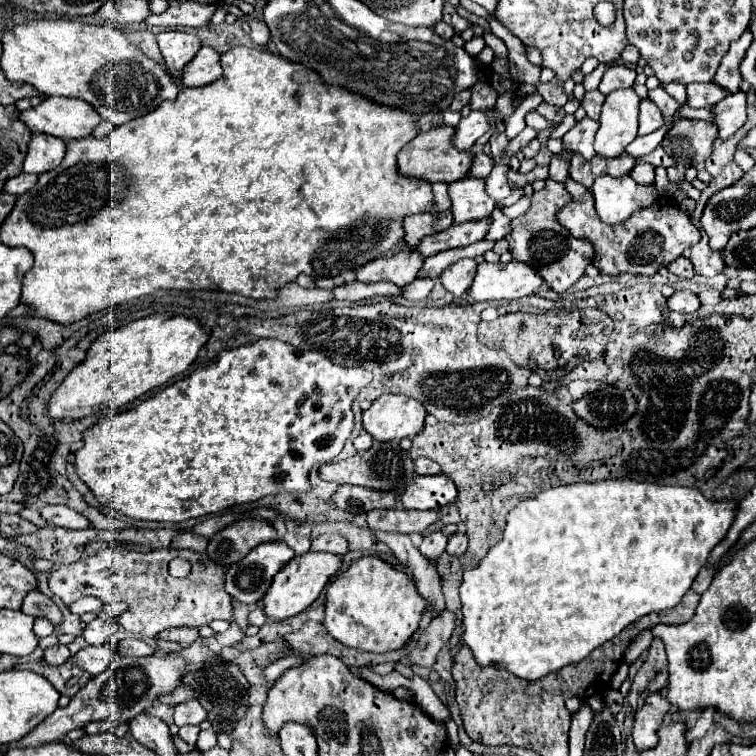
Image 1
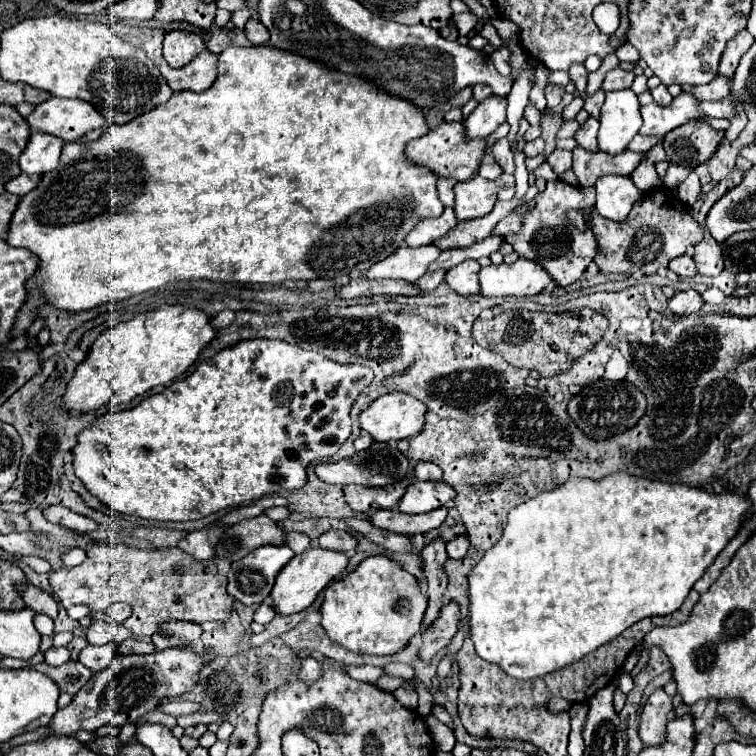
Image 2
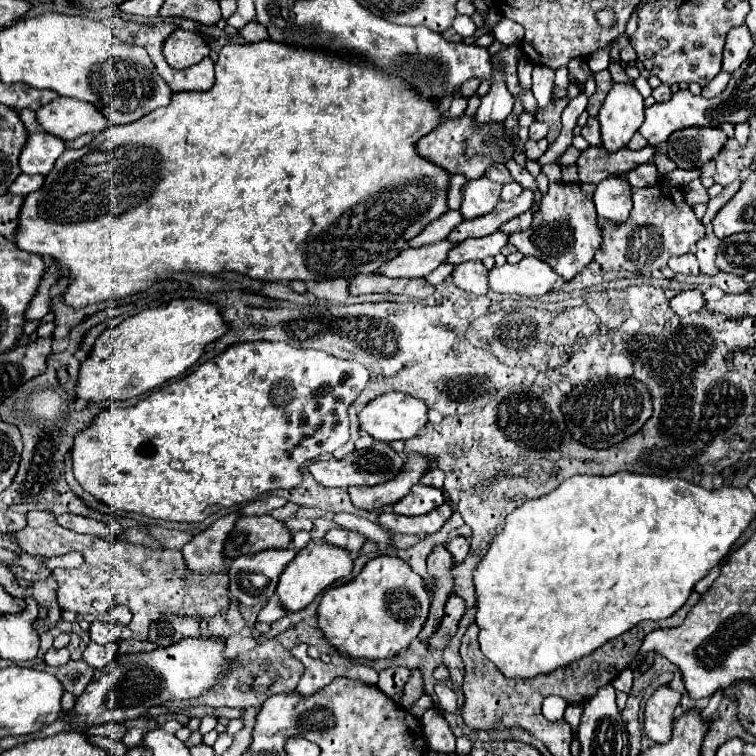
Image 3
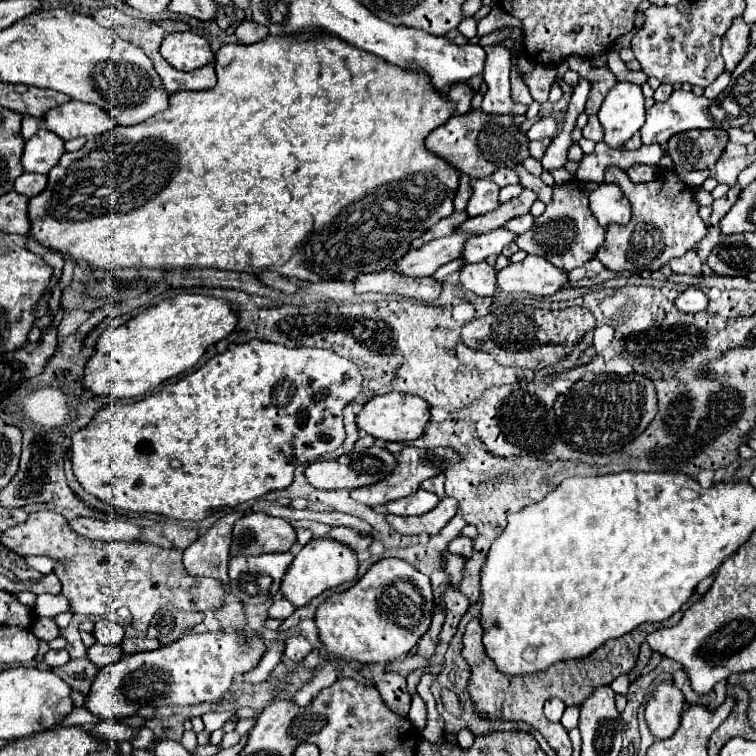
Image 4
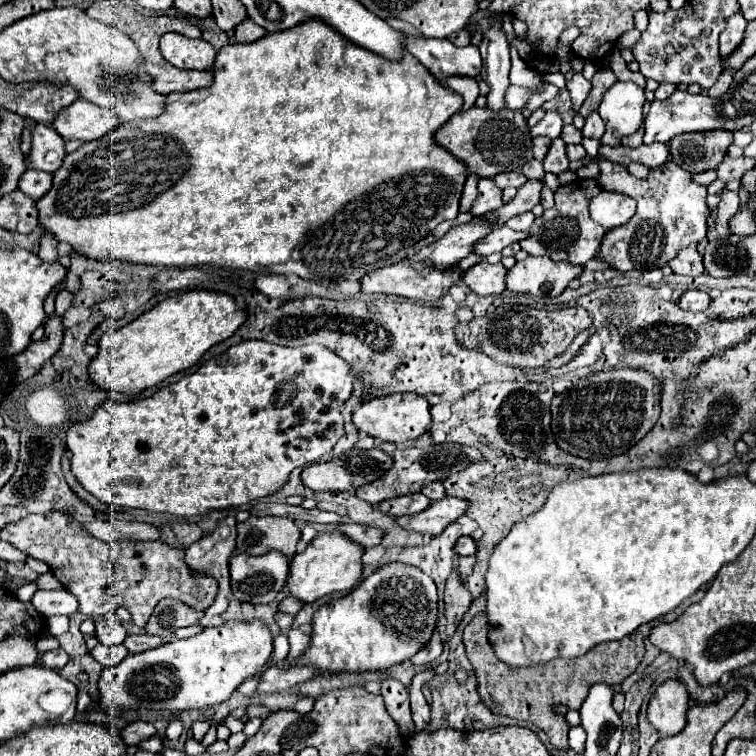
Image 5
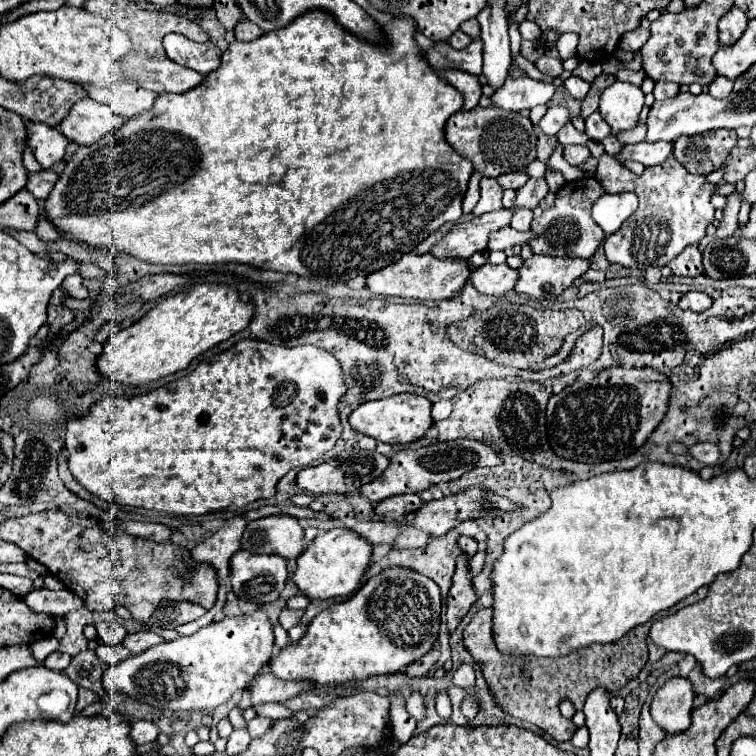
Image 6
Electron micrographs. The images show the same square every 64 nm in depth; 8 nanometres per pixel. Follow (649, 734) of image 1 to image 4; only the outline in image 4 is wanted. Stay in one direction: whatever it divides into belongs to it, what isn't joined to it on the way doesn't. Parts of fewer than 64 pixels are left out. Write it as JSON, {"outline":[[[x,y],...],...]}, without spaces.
{"outline":[[[662,682],[646,702],[646,724],[656,740],[670,738],[680,722],[684,694],[672,684]]]}

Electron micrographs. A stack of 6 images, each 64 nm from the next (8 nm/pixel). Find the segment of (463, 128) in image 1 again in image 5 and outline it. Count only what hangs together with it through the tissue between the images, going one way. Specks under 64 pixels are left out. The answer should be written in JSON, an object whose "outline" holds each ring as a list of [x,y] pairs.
{"outline":[[[494,22],[494,26],[484,34],[484,40],[480,42],[482,52],[482,80],[490,86],[490,92],[486,96],[486,108],[490,110],[504,110],[506,100],[504,94],[510,86],[508,74],[510,74],[510,50],[508,40],[502,32],[502,24]]]}

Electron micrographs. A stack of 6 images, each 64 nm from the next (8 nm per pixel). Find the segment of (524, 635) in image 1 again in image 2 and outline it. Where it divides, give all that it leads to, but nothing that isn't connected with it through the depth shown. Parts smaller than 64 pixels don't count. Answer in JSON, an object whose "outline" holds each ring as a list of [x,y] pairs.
{"outline":[[[626,472],[610,474],[602,480],[590,478],[570,478],[566,484],[542,492],[536,498],[530,498],[508,512],[508,522],[502,532],[502,538],[482,556],[482,560],[468,572],[468,626],[470,626],[470,640],[474,642],[476,654],[492,664],[498,664],[506,674],[520,680],[534,680],[542,678],[558,668],[564,668],[586,654],[594,652],[598,646],[614,640],[626,628],[636,624],[648,616],[666,616],[678,610],[692,590],[694,582],[704,574],[704,570],[714,562],[714,558],[724,550],[724,546],[736,536],[744,514],[750,510],[750,500],[738,494],[706,494],[700,488],[692,488],[686,484],[666,484],[658,480],[636,478]]]}

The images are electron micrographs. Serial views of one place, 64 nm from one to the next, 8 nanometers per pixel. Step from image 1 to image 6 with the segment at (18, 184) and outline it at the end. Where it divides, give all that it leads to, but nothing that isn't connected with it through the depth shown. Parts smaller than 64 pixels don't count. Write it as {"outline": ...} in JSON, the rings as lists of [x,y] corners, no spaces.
{"outline":[[[40,170],[40,172],[28,172],[26,180],[26,190],[36,198],[36,200],[46,200],[50,190],[54,188],[58,180],[58,174],[54,170]]]}

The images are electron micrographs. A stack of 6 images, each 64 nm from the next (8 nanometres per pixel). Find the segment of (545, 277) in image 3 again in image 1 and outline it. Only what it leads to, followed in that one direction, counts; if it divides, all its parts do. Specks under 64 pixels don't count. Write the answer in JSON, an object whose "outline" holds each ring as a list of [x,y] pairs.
{"outline":[[[522,262],[508,264],[478,264],[472,288],[466,292],[476,302],[488,300],[518,300],[534,294],[542,286],[542,278]]]}

